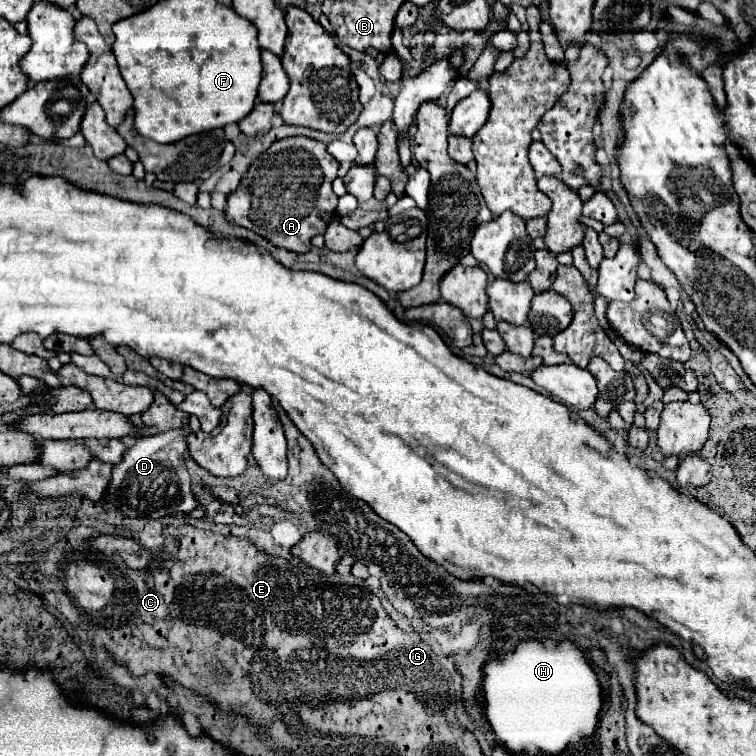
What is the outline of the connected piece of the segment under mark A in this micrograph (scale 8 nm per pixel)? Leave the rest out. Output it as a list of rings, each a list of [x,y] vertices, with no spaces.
[[[291,136],[277,140],[251,164],[239,188],[227,194],[225,216],[231,224],[267,238],[273,246],[307,252],[311,248],[309,240],[323,234],[327,226],[319,214],[323,210],[335,210],[337,196],[331,184],[337,178],[337,166],[337,160],[327,152],[325,144],[313,138]]]

